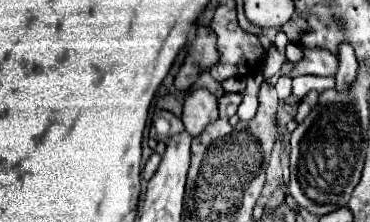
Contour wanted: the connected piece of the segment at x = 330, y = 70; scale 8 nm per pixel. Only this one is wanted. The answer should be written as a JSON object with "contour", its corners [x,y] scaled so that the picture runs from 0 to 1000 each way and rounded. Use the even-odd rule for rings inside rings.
{"contour":[[[819,216],[819,270],[797,288],[786,351],[819,342],[819,333],[851,333],[851,342],[905,342],[916,270],[868,216]]]}

